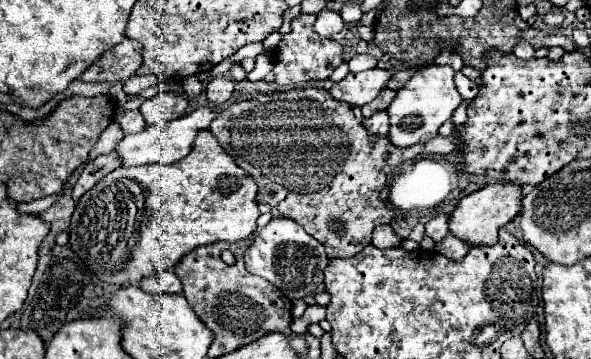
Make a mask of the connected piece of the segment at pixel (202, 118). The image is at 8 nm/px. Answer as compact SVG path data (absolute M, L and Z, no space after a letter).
M199 107L193 113L177 119L177 121L171 121L165 129L157 129L157 125L151 125L151 127L147 127L141 133L125 135L119 141L119 145L117 145L115 151L121 157L121 161L123 161L125 167L131 167L131 165L147 165L147 163L177 163L177 161L181 161L183 157L189 155L195 135L201 129L209 129L209 123L215 117L217 115L215 115L215 111L211 107Z

